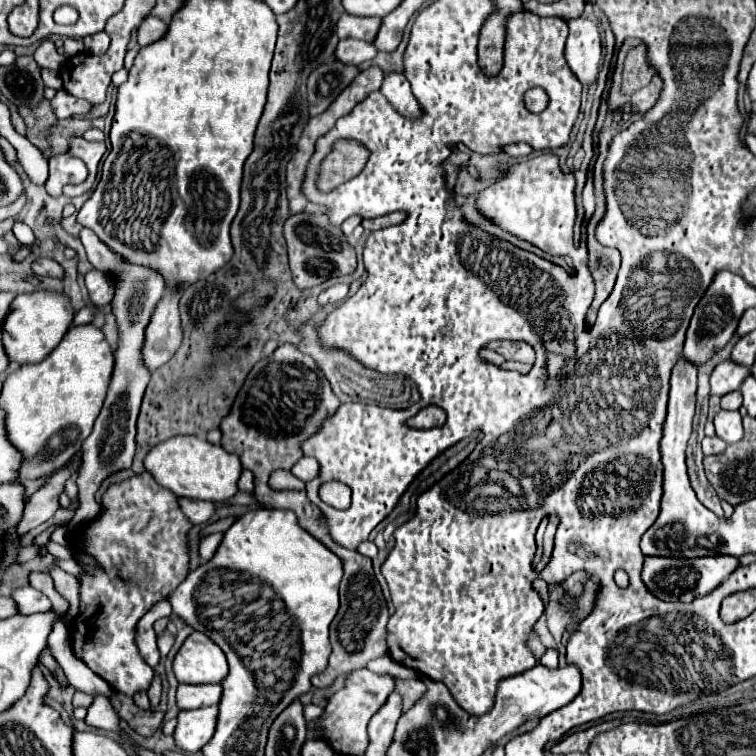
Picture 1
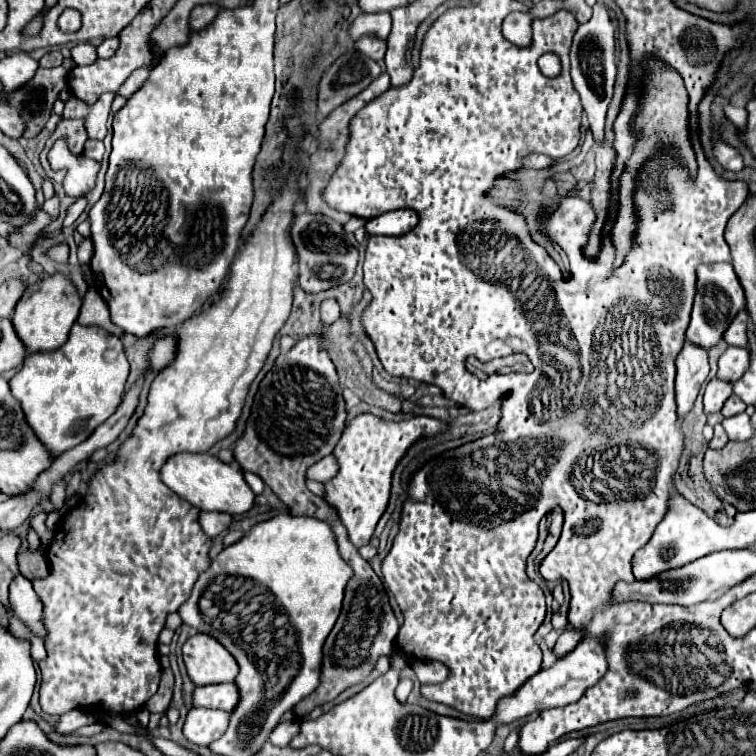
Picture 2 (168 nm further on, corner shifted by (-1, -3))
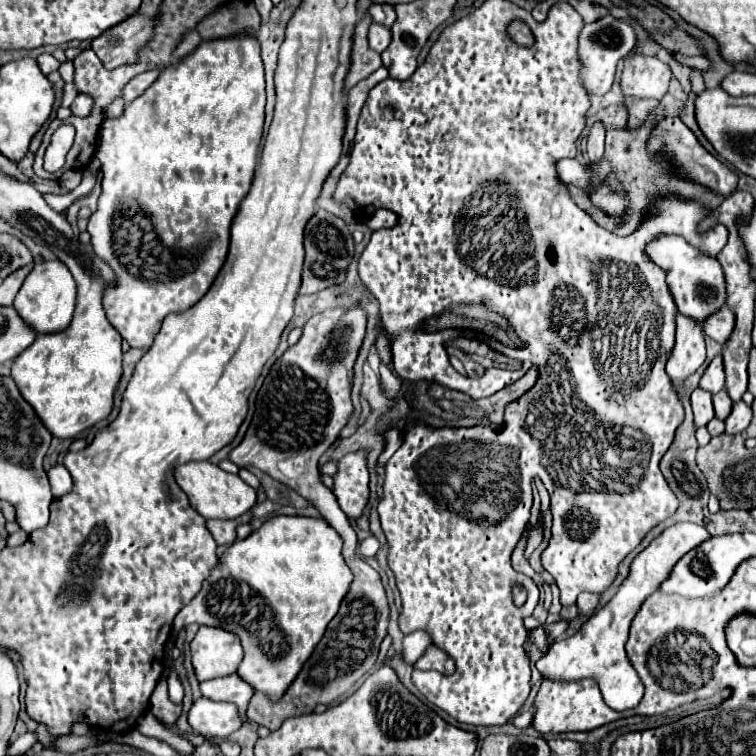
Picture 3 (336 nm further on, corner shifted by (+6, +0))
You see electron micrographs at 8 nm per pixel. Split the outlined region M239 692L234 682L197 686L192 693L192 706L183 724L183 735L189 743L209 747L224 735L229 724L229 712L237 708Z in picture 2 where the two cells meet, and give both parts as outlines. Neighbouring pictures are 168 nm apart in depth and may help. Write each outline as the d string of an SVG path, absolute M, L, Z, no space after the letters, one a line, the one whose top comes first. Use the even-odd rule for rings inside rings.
M234 682L197 686L192 706L232 712L237 708L239 692Z
M190 708L183 724L184 738L194 746L209 747L224 735L229 717L229 712L222 710Z

